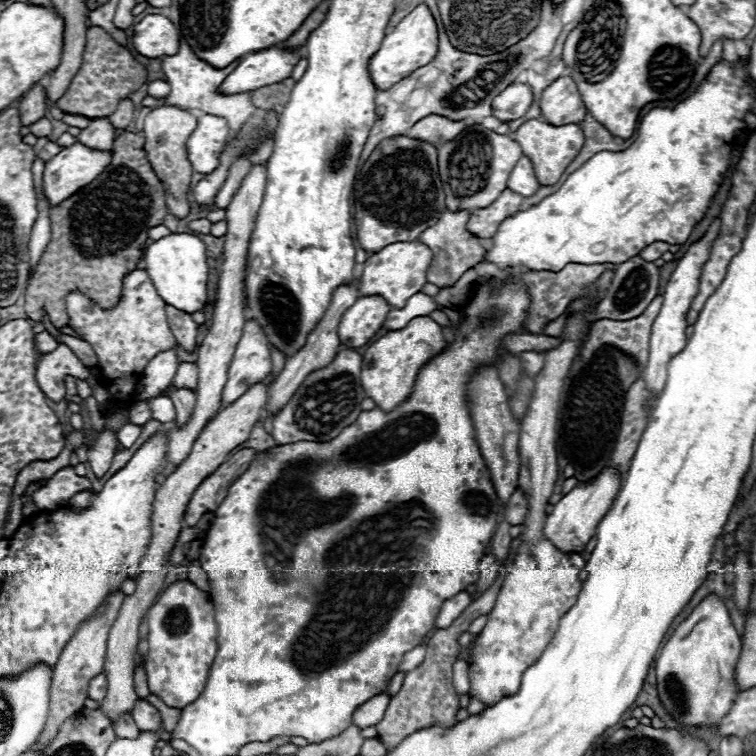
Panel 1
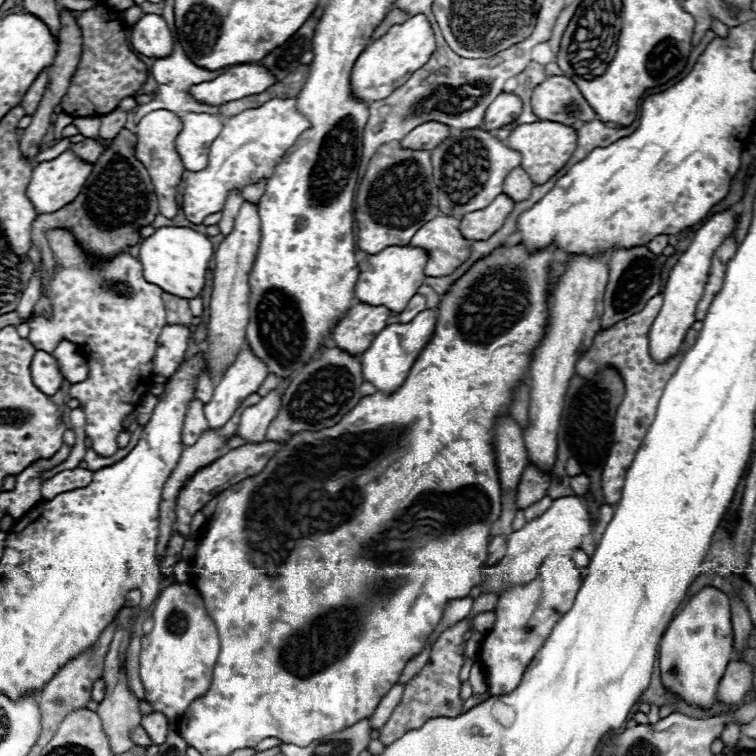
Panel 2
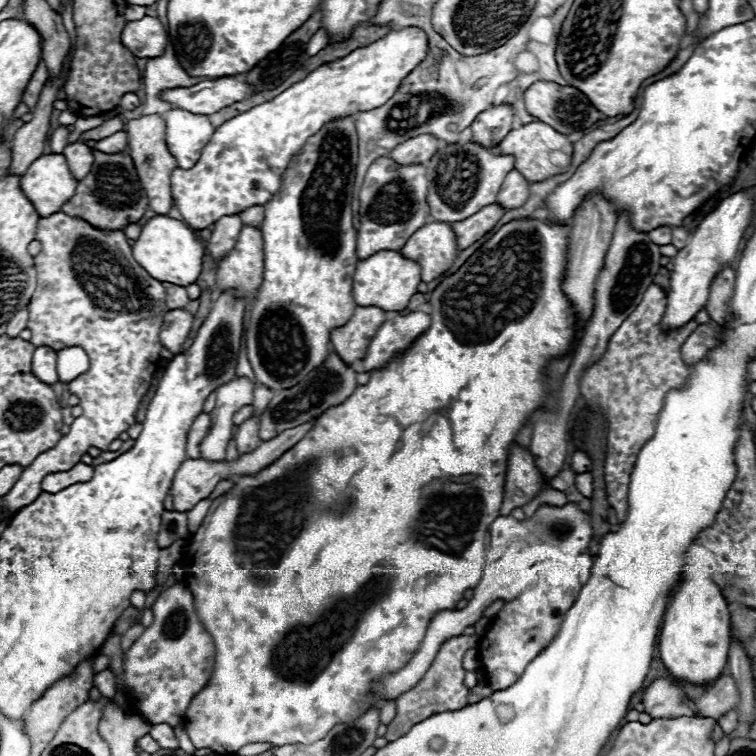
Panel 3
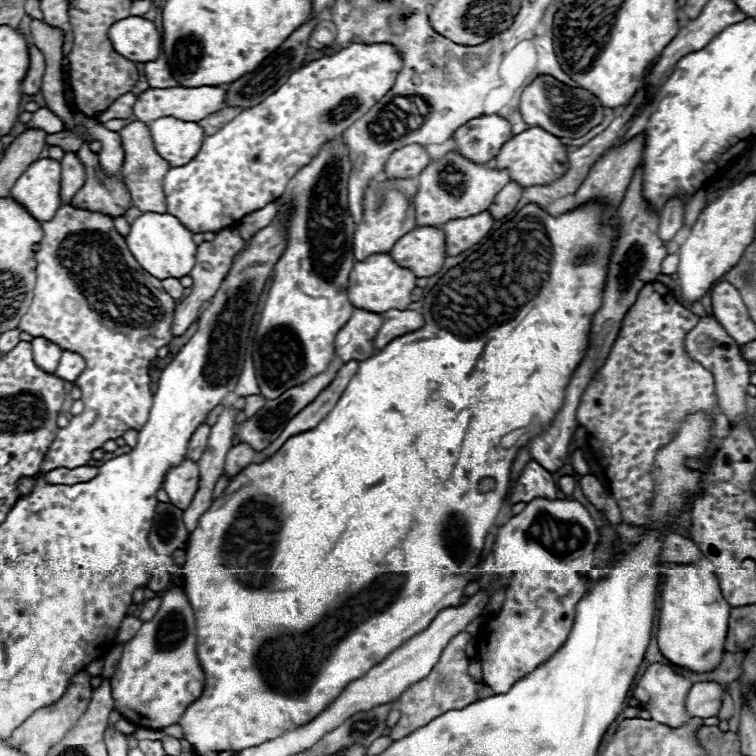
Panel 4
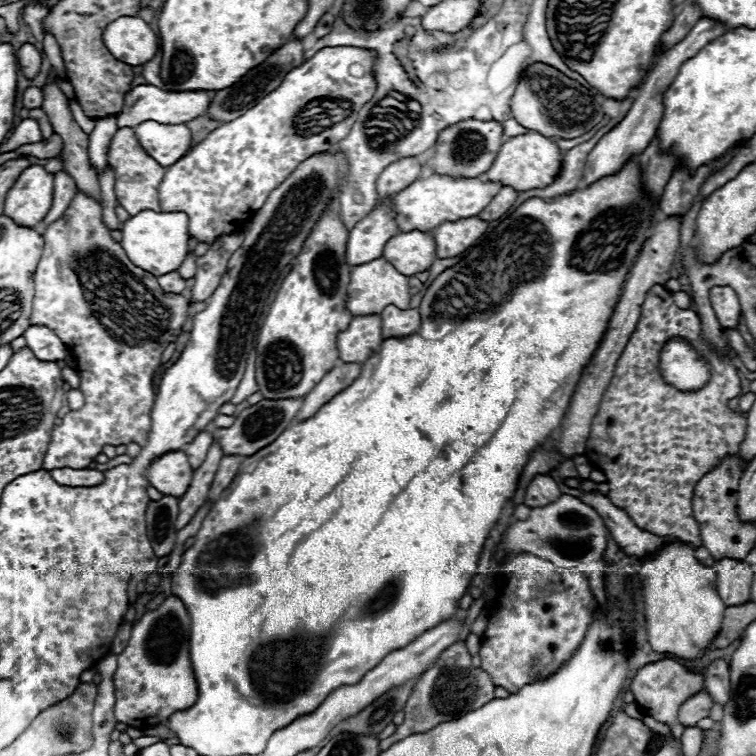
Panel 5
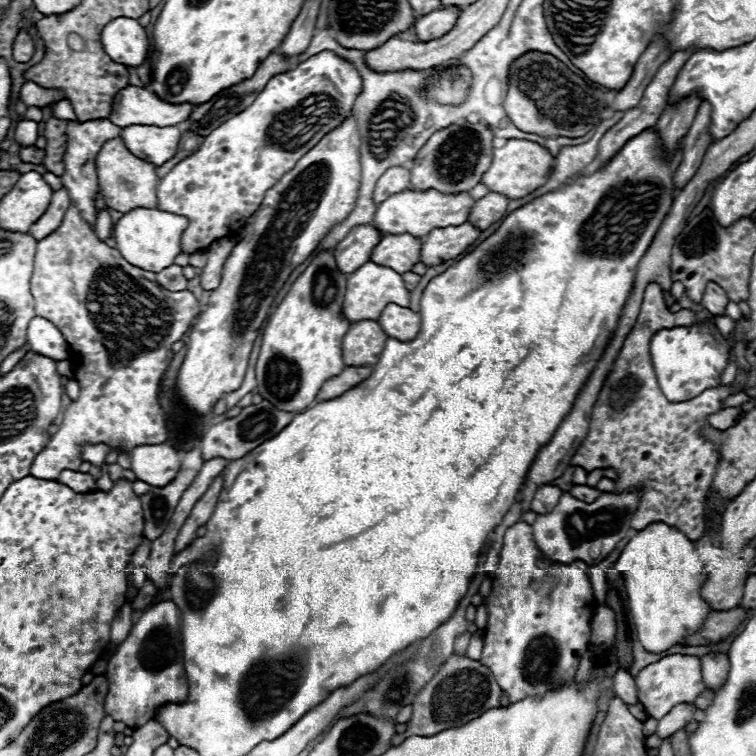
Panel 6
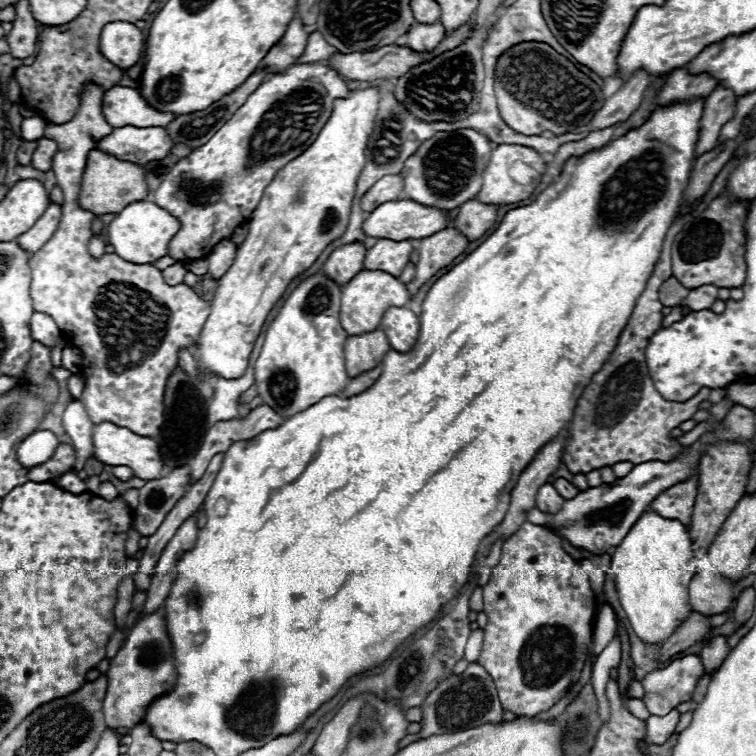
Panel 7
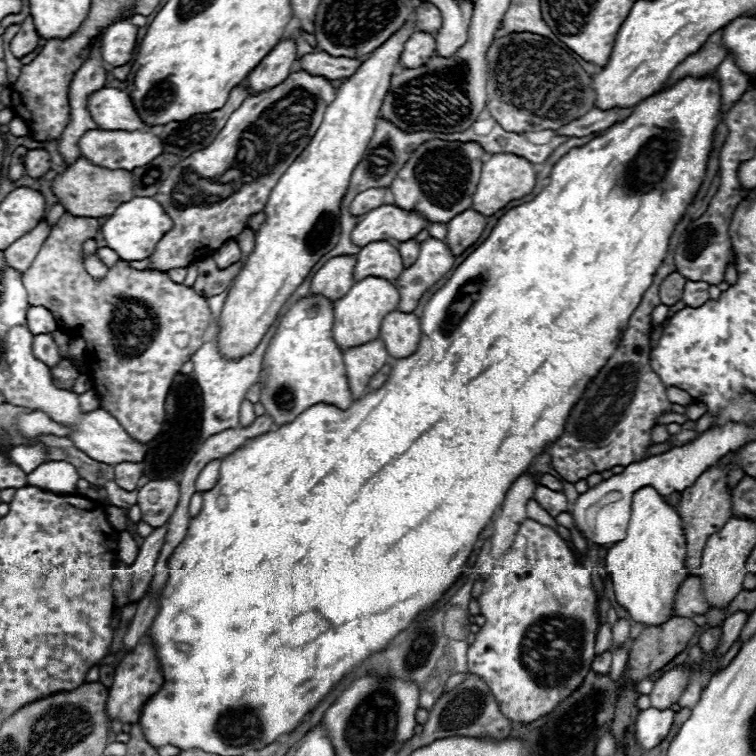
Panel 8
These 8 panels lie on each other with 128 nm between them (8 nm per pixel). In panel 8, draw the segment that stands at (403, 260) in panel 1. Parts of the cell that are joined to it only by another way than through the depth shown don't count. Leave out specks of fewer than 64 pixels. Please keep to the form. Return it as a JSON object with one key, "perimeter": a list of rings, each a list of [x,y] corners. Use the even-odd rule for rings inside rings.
{"perimeter":[[[368,276],[360,282],[354,282],[352,288],[334,302],[334,342],[338,342],[340,350],[348,350],[350,346],[362,346],[362,342],[372,342],[380,336],[382,318],[390,314],[390,310],[396,310],[400,300],[400,294],[396,286],[384,278]]]}

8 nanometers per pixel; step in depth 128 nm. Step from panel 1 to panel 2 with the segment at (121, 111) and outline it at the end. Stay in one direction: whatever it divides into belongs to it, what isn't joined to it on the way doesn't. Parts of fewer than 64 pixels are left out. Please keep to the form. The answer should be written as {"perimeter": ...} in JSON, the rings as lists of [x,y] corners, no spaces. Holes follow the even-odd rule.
{"perimeter":[[[112,112],[108,116],[102,116],[102,124],[100,124],[100,136],[102,138],[114,138],[120,134],[120,130],[126,124],[126,112]]]}

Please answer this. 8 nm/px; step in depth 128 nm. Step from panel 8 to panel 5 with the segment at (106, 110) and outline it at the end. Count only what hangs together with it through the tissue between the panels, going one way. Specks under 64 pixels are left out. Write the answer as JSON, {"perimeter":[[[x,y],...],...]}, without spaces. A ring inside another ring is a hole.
{"perimeter":[[[142,84],[132,88],[132,100],[124,102],[124,110],[116,116],[116,122],[120,128],[128,126],[134,128],[140,122],[146,120],[154,120],[154,122],[162,122],[162,124],[184,124],[190,122],[202,114],[206,114],[210,104],[210,92],[202,92],[202,90],[194,90],[194,92],[168,92],[150,84]]]}

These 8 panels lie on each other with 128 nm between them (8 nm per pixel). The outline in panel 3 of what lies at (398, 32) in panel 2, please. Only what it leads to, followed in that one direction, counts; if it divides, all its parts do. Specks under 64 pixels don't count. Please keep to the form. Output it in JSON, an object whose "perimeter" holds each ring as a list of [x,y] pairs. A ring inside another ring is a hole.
{"perimeter":[[[404,28],[404,30],[388,32],[384,38],[364,48],[356,48],[344,58],[318,66],[304,80],[292,84],[274,100],[254,106],[248,112],[242,112],[230,118],[228,122],[224,122],[222,126],[218,126],[210,142],[204,146],[200,160],[194,164],[194,168],[190,170],[174,168],[170,174],[172,200],[178,212],[182,214],[182,220],[192,230],[204,230],[226,214],[240,214],[250,206],[264,206],[266,202],[270,202],[270,198],[278,194],[278,186],[282,184],[282,174],[286,172],[290,158],[302,152],[302,146],[310,136],[322,130],[326,122],[346,116],[358,116],[360,112],[382,106],[386,100],[390,100],[396,94],[400,82],[408,76],[410,70],[414,70],[424,60],[424,56],[426,56],[426,34],[422,30]]]}

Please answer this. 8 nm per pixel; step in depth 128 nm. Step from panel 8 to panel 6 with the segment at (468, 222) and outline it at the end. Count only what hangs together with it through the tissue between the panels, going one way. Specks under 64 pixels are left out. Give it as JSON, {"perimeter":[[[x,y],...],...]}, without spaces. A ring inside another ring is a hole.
{"perimeter":[[[490,192],[484,198],[474,202],[468,222],[474,222],[474,226],[478,226],[478,230],[486,230],[490,224],[494,224],[500,218],[504,218],[506,206],[508,206],[508,198],[506,196]]]}

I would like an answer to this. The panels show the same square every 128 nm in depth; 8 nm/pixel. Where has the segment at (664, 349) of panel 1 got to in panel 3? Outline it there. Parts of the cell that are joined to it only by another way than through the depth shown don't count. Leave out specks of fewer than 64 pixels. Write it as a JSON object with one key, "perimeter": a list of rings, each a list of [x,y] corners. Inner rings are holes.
{"perimeter":[[[740,190],[728,198],[724,198],[710,214],[702,218],[698,228],[692,232],[690,242],[676,254],[674,268],[670,274],[670,288],[666,292],[668,296],[668,310],[662,320],[662,328],[678,328],[692,320],[698,310],[704,308],[710,282],[716,278],[718,272],[722,272],[726,266],[730,266],[738,256],[738,244],[750,224],[754,210],[754,200],[746,194],[746,190]]]}

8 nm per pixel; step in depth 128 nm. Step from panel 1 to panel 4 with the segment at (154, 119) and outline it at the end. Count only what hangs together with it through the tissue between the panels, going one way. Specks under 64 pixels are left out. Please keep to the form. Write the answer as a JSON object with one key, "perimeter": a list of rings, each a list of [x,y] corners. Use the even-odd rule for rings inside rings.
{"perimeter":[[[130,122],[126,124],[120,132],[122,138],[122,148],[124,148],[124,164],[122,164],[122,182],[126,182],[126,188],[130,190],[132,202],[140,212],[158,212],[164,214],[166,212],[166,198],[162,192],[162,180],[164,174],[168,172],[170,164],[158,156],[158,152],[154,150],[152,138],[150,138],[150,130],[144,122]]]}

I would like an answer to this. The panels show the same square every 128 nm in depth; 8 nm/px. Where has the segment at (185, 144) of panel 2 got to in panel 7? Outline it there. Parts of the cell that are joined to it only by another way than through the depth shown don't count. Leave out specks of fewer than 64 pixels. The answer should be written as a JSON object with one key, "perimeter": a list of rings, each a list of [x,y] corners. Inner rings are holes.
{"perimeter":[[[122,126],[114,128],[108,136],[98,140],[96,148],[106,154],[114,154],[122,162],[134,162],[138,166],[144,166],[154,158],[164,158],[172,148],[172,140],[168,132],[160,126]]]}

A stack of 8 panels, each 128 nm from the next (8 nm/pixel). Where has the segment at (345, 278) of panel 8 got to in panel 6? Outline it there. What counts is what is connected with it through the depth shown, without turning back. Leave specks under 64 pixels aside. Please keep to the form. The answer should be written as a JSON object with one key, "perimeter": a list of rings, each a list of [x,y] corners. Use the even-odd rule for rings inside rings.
{"perimeter":[[[372,224],[356,226],[350,234],[334,248],[334,260],[338,262],[338,270],[342,274],[352,274],[362,266],[362,262],[370,260],[374,246],[382,240],[382,232],[376,230]]]}

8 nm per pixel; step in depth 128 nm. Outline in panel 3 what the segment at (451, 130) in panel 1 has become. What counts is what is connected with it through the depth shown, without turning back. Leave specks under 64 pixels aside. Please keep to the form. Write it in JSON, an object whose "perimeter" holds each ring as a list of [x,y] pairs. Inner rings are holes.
{"perimeter":[[[422,134],[416,138],[410,138],[402,144],[398,144],[390,156],[394,158],[394,162],[398,162],[400,166],[410,166],[414,162],[418,164],[426,164],[438,150],[438,140],[434,136]]]}

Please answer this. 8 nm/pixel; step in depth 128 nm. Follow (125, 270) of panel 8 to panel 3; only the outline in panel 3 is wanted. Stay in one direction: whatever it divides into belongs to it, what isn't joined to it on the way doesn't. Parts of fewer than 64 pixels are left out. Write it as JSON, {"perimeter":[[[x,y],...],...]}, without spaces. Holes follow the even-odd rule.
{"perimeter":[[[56,212],[48,218],[40,218],[36,240],[42,244],[42,252],[34,256],[38,286],[28,306],[26,328],[32,332],[30,342],[34,346],[50,346],[52,350],[80,346],[90,358],[90,368],[86,374],[80,374],[76,380],[68,384],[70,392],[80,398],[84,414],[70,424],[70,432],[64,434],[54,448],[42,452],[28,468],[24,468],[12,490],[4,496],[12,512],[20,510],[22,506],[38,498],[38,494],[42,492],[40,484],[46,474],[70,470],[82,460],[82,456],[90,446],[108,450],[108,444],[112,440],[116,440],[122,432],[126,432],[132,424],[136,424],[138,406],[144,394],[148,392],[152,372],[158,368],[160,362],[160,348],[162,348],[160,328],[164,322],[164,314],[168,312],[166,292],[162,282],[150,278],[150,274],[142,270],[142,266],[132,256],[128,238],[120,230],[114,232],[98,230],[82,218]]]}

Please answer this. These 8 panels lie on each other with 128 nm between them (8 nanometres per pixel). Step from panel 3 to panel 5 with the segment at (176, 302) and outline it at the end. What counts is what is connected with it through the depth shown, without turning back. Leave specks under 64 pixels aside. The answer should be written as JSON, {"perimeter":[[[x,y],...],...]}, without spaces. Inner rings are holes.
{"perimeter":[[[176,270],[170,272],[170,274],[156,276],[156,280],[158,280],[158,284],[162,286],[162,290],[166,290],[166,292],[174,292],[174,294],[180,294],[180,292],[184,290],[184,286],[186,286],[186,280],[180,278],[180,274],[178,274]]]}

